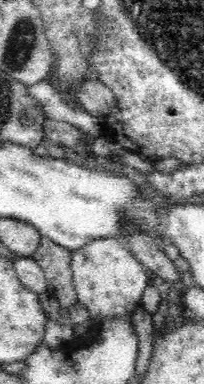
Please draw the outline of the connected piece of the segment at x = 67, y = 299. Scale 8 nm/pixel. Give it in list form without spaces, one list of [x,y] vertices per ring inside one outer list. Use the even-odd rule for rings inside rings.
[[[42,236],[36,253],[32,255],[43,268],[48,293],[57,297],[62,310],[78,303],[73,284],[71,253],[69,249],[64,249],[48,237]]]

